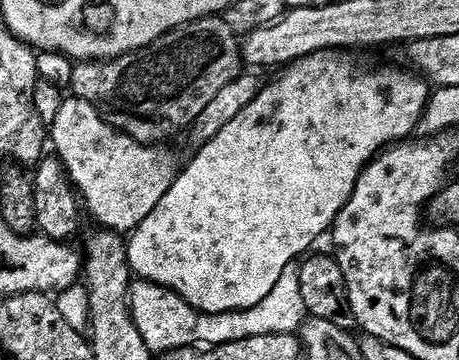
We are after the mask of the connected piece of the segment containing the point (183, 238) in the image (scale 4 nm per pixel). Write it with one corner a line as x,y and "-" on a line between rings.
323,48
283,65
277,71
280,73
269,84
268,81
261,83
260,93
256,95
254,102
250,102
250,106
234,114
234,118
230,118
230,122
226,122
226,126
222,126
222,130
218,130
218,134
214,134
210,142
195,149
192,161
177,171
172,185
168,187
166,194
162,194
162,198
158,198
154,210
150,210
150,214
146,214
146,218
142,218
142,222
138,222
138,226
127,237
128,266
139,279
161,284
164,288
177,292
191,308
197,308
200,312
241,312
244,308
262,302
262,298
270,294
274,282
278,282
278,274
282,274
282,270
289,268
297,258
303,257
311,249
308,247
323,232
325,235
331,229
332,220
348,201
361,168
380,149
405,139
417,127
430,93
428,81
415,71
403,72
400,68
359,68
348,56
349,53
344,50

